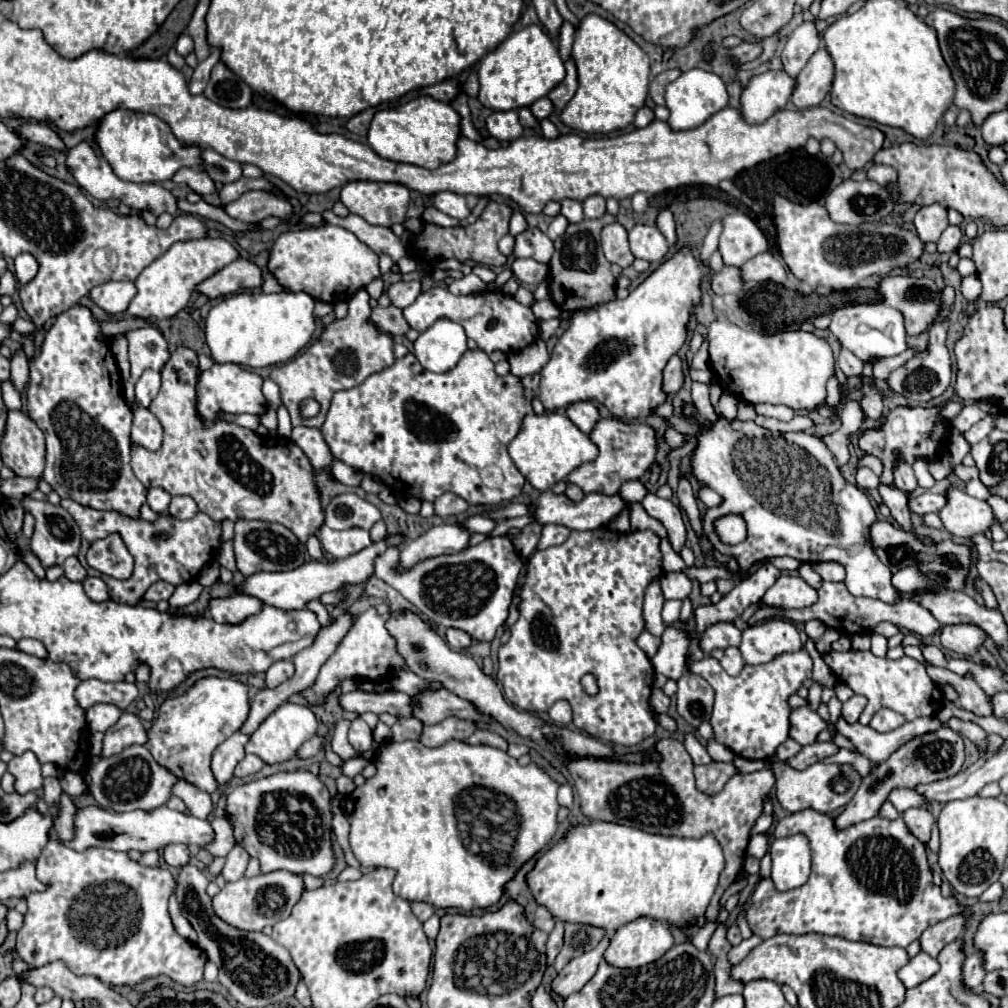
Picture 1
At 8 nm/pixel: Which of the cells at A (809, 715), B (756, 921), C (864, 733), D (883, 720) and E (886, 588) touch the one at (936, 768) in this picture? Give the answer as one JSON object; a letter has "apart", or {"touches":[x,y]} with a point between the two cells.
{"A":"apart","B":{"touches":[852,825]},"C":{"touches":[908,741]},"D":"apart","E":"apart"}

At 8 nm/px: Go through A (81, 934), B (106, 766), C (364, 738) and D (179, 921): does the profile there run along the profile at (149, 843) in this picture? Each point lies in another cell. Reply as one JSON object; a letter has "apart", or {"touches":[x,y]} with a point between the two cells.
{"A":{"touches":[89,846]},"B":{"touches":[129,810]},"C":"apart","D":"apart"}

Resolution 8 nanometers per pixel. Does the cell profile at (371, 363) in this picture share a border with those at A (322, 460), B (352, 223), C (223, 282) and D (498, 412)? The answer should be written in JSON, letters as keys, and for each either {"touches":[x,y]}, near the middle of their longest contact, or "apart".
{"A":{"touches":[306,426]},"B":"apart","C":"apart","D":{"touches":[351,388]}}

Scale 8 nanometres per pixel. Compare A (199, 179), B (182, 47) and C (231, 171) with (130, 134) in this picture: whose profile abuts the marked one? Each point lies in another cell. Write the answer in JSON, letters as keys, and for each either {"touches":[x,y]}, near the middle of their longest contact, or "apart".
{"A":{"touches":[184,167]},"B":"apart","C":{"touches":[202,158]}}

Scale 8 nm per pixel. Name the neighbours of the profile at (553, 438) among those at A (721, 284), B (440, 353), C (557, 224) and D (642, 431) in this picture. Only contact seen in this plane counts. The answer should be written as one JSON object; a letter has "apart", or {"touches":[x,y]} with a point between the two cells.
{"A":"apart","B":"apart","C":"apart","D":{"touches":[589,460]}}

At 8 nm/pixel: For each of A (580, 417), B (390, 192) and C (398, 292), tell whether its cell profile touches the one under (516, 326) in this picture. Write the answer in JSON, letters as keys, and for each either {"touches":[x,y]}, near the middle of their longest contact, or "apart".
{"A":"apart","B":"apart","C":{"touches":[412,301]}}

